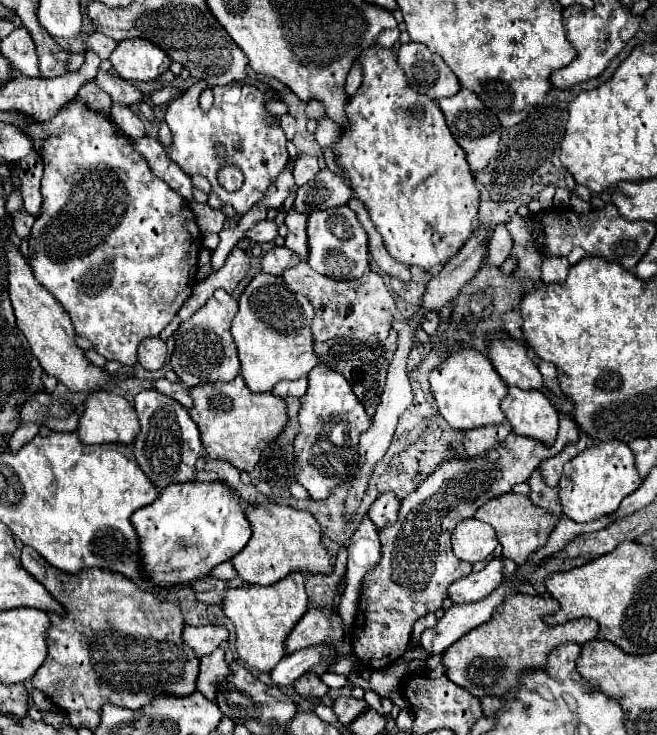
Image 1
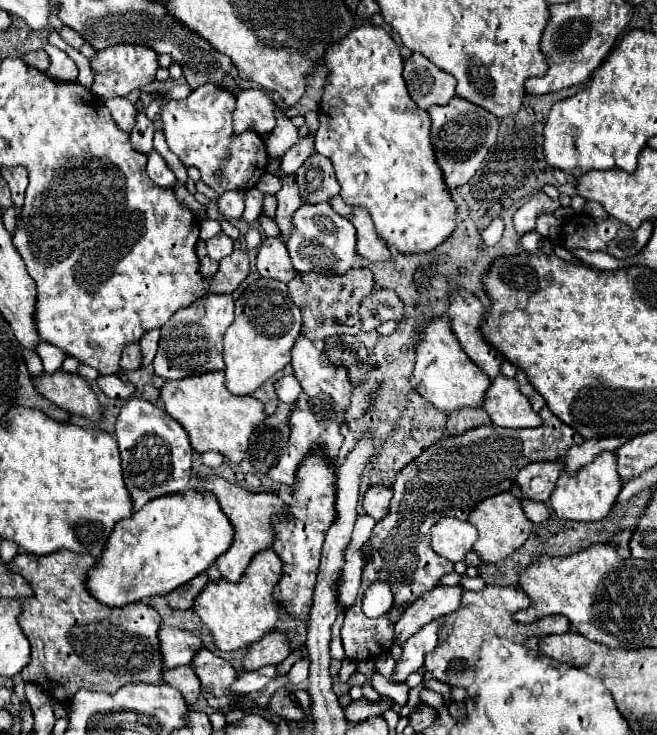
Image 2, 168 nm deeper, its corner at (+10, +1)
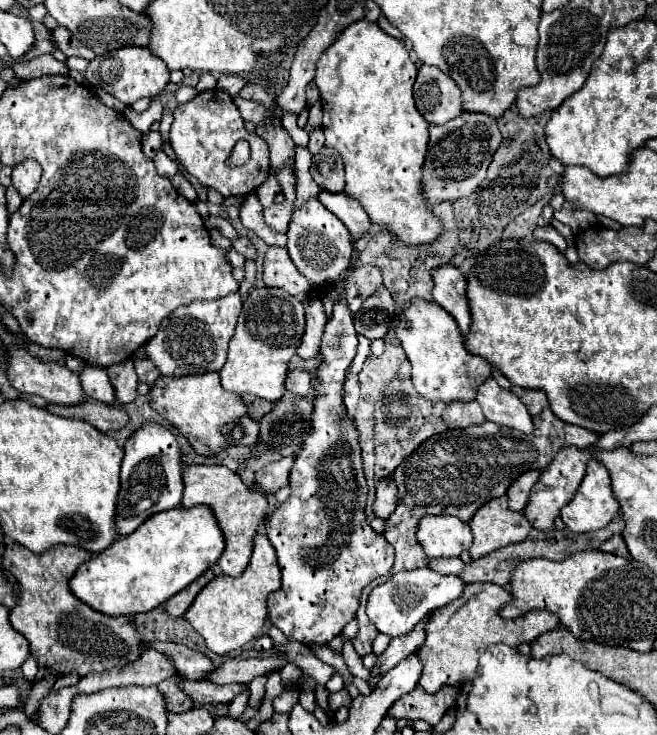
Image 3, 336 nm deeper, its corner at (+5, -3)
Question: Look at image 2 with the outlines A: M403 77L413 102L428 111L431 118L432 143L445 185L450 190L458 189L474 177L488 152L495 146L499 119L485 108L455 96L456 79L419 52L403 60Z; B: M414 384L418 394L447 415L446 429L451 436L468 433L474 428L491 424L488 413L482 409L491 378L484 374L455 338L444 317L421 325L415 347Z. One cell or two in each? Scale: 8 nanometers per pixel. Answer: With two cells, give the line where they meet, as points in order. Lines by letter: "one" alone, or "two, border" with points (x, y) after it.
A: two, border (454, 94), (445, 104), (434, 104), (428, 110)
B: two, border (481, 408), (463, 407), (447, 415)

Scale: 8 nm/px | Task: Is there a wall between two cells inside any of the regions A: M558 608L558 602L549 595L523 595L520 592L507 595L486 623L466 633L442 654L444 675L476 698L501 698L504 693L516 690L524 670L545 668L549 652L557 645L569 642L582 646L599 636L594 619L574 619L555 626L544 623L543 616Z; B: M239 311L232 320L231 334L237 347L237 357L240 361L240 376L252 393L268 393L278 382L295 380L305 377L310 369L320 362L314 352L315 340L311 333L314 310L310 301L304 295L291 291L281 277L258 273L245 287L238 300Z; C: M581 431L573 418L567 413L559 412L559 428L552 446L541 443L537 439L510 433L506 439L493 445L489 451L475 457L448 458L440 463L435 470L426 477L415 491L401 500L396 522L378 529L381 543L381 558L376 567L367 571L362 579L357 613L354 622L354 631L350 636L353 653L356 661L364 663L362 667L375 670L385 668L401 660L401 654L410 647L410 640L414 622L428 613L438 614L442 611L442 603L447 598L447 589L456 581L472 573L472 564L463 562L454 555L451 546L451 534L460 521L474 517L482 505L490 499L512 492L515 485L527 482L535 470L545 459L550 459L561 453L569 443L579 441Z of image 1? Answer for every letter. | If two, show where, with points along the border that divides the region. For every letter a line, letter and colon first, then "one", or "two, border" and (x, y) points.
A: one
B: one
C: one

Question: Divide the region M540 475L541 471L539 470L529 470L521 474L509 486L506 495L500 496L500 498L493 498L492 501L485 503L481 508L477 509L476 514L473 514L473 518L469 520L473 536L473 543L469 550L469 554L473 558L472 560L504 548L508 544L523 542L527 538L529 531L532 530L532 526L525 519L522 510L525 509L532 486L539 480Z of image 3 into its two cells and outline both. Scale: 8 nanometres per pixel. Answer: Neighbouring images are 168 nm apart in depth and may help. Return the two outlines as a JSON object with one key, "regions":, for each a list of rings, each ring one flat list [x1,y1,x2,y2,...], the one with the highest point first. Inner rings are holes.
{"regions":[[[529,470,512,482,506,492,509,510,522,512,525,509,532,486,539,480,540,475,539,470]],[[507,496,493,498,478,508,469,520,473,543,469,554,472,560,497,551,508,544,523,542,532,526,524,513,509,510]]]}

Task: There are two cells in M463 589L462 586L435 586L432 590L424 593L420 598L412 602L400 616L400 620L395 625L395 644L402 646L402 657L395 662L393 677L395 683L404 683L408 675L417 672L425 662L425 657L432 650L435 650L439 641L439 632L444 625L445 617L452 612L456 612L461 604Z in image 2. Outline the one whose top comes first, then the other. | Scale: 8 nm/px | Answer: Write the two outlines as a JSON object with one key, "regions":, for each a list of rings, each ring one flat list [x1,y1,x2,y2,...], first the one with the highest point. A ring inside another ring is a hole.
{"regions":[[[458,584,456,586,437,585,412,602,396,622,395,644,401,645,406,642,428,622,456,612,461,604,462,593,462,586]],[[440,616,422,626,406,642,402,643,402,657,395,662,393,677,395,683,404,683,408,675,417,672,425,662,425,657,435,650,439,641,439,632,444,625,445,617]]]}

